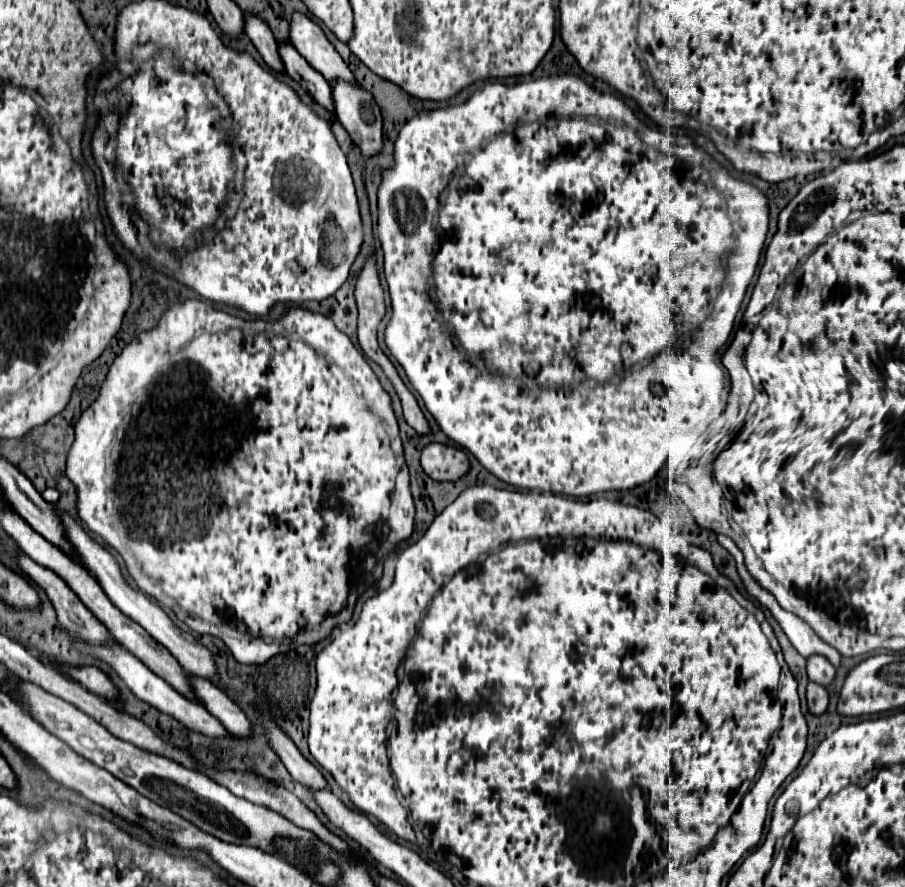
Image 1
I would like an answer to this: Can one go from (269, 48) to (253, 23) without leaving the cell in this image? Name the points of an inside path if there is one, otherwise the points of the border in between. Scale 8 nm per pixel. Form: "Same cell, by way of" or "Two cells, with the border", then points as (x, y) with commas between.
Same cell, by way of (264, 36)

